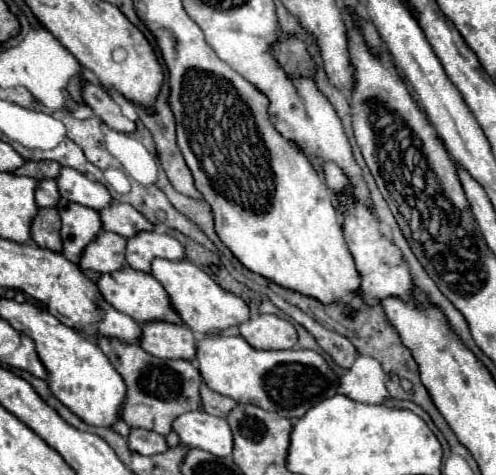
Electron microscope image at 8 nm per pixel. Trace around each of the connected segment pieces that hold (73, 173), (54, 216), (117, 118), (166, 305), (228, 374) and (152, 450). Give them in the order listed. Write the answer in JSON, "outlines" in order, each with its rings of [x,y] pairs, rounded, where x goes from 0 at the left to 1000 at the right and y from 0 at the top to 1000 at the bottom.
{"outlines":[[[[125,354],[113,383],[121,392],[121,413],[129,421],[165,429],[185,442],[210,442],[226,429],[226,413],[210,387],[181,379],[149,354]]],[[[81,438],[77,455],[65,467],[65,505],[81,518],[81,522],[101,522],[105,531],[125,531],[125,501],[117,497],[121,488],[121,463],[117,463],[117,442],[113,438]]],[[[173,177],[169,181],[169,211],[173,219],[185,227],[185,236],[226,274],[234,278],[270,278],[274,274],[274,261],[266,253],[258,253],[254,244],[246,244],[246,232],[242,223],[202,185],[202,181],[185,181],[185,177]]],[[[250,564],[250,568],[238,568],[238,573],[206,577],[194,598],[198,598],[206,623],[238,657],[258,661],[278,682],[298,682],[298,678],[310,678],[310,674],[327,674],[327,678],[343,678],[343,682],[371,682],[367,669],[359,665],[359,657],[351,657],[351,648],[343,640],[343,623],[335,623],[335,611],[327,606],[327,598],[319,589],[310,589],[306,577],[278,573],[278,568],[266,568],[266,564]]],[[[419,707],[399,720],[395,758],[411,804],[440,829],[460,834],[480,851],[524,855],[528,863],[585,884],[613,876],[633,851],[653,842],[653,792],[657,838],[681,825],[681,792],[633,737],[520,737],[488,716],[488,707]]],[[[270,901],[262,909],[258,935],[262,935],[262,947],[290,956],[290,960],[306,960],[306,956],[323,956],[323,952],[339,947],[331,918],[306,909],[306,905],[290,905],[290,901]]]]}

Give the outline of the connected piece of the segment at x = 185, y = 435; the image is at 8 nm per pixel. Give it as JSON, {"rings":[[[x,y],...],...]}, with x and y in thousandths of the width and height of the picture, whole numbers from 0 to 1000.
{"rings":[[[411,863],[375,867],[351,884],[351,909],[379,943],[403,943],[431,960],[464,960],[472,922],[456,884],[415,872]]]}

